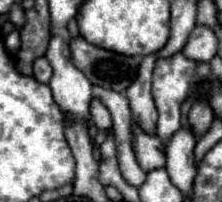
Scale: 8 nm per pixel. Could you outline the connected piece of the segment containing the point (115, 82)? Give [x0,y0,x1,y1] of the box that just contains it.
[70,35,142,91]

